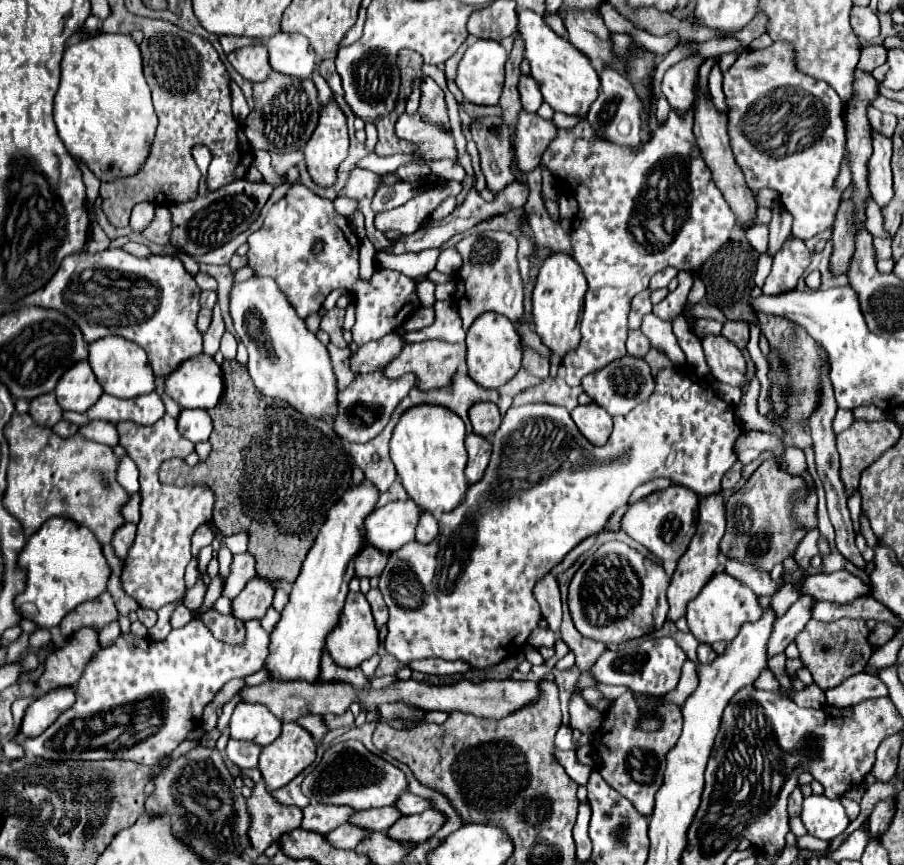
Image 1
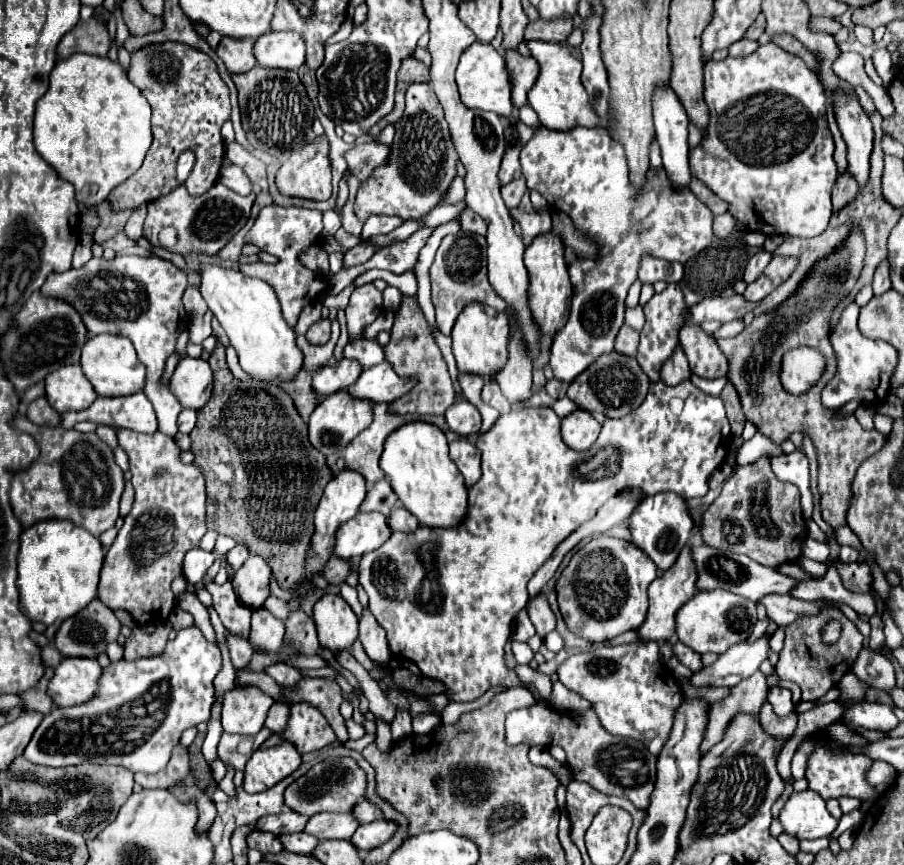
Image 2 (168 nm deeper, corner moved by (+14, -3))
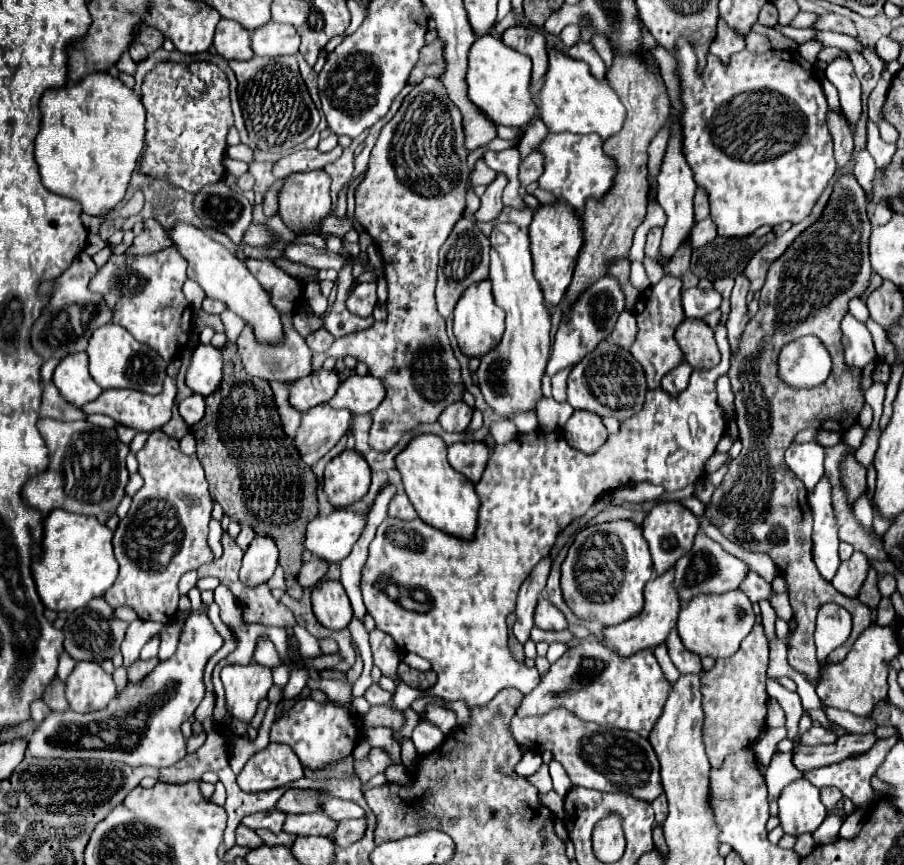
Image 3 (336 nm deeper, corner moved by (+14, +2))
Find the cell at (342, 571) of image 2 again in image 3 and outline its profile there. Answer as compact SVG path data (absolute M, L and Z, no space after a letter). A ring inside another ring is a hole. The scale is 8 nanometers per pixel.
M313 558L311 562L303 564L301 572L299 572L299 580L301 580L301 586L307 588L307 586L315 586L317 582L321 582L327 574L327 568L329 564L321 558Z

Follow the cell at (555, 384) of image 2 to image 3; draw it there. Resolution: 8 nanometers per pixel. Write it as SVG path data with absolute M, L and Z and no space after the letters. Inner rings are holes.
M567 368L567 370L560 370L551 378L552 396L557 400L557 402L566 401L567 379L569 372L571 372L571 368Z

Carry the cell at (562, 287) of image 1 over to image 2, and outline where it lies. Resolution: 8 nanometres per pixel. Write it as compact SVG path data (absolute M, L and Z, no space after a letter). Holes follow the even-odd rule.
M555 231L537 235L525 249L525 267L529 271L529 305L533 317L543 335L553 335L561 329L561 325L565 325L571 301L571 281L567 273L563 239Z

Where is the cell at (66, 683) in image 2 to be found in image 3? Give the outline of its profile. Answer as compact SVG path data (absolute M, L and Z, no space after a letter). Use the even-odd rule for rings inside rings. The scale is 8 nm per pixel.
M81 664L65 680L65 696L75 712L101 710L115 696L115 682L99 664Z

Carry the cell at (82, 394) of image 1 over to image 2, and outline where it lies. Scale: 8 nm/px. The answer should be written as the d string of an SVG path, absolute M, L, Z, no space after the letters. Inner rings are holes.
M79 363L63 365L61 369L49 373L49 377L45 377L45 391L47 401L59 413L81 411L97 399L97 393L87 377L83 377Z

